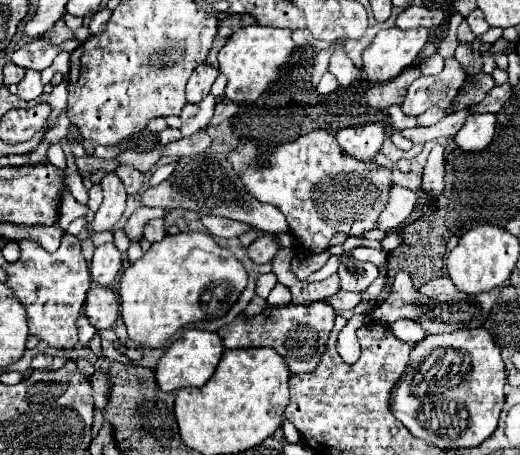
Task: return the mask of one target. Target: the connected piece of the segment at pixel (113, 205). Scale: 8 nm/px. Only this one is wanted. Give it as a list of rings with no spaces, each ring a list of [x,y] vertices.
[[[114,172],[104,174],[100,180],[100,186],[104,190],[104,202],[98,208],[94,222],[98,222],[98,226],[102,226],[102,230],[112,230],[124,214],[128,196],[126,196],[122,180]]]

